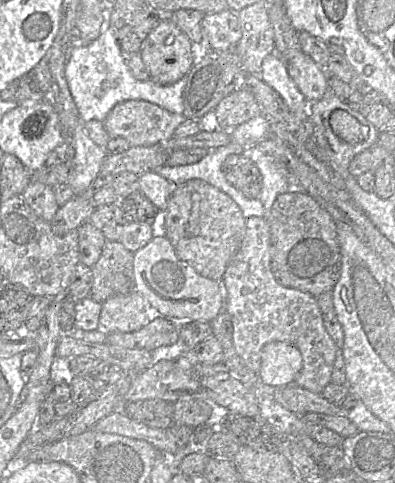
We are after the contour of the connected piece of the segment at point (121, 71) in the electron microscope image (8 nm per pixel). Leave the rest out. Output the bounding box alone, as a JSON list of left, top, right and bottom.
[65,22,187,122]

